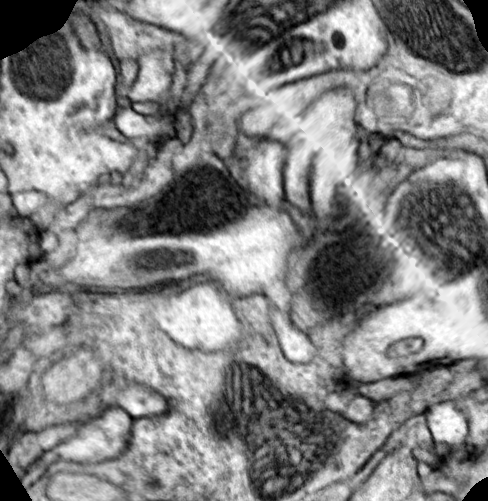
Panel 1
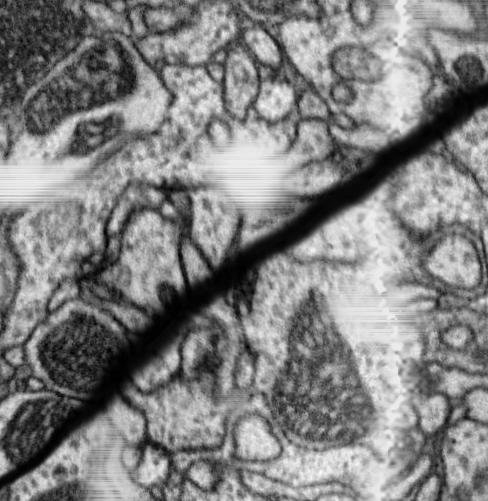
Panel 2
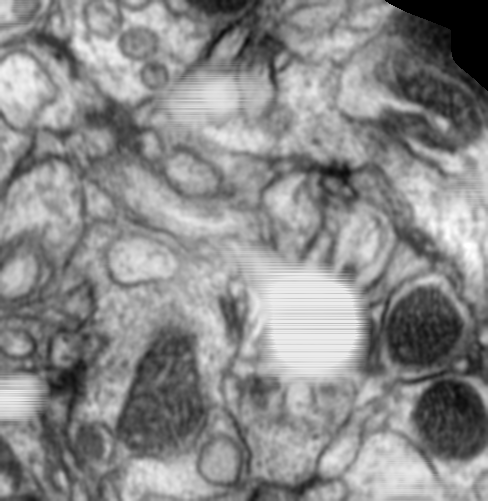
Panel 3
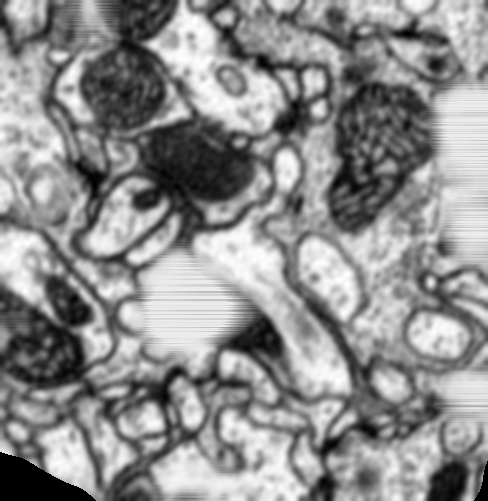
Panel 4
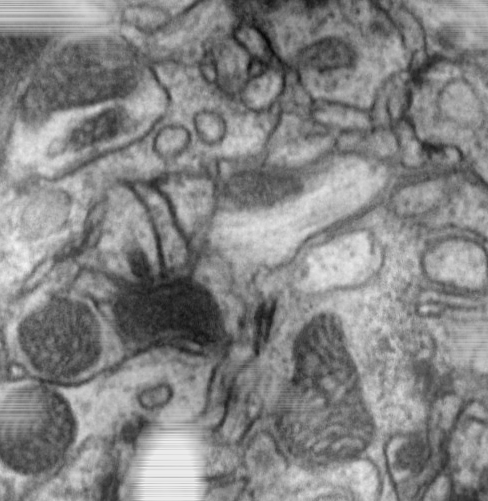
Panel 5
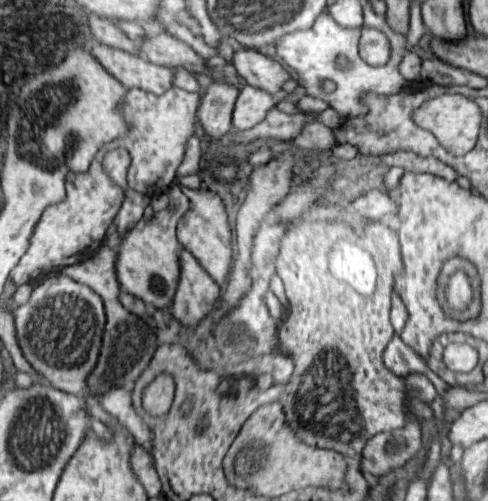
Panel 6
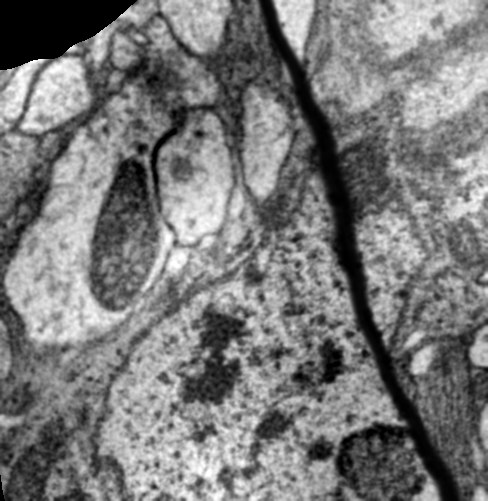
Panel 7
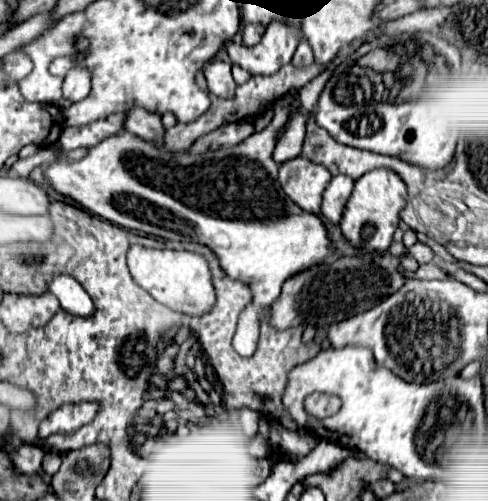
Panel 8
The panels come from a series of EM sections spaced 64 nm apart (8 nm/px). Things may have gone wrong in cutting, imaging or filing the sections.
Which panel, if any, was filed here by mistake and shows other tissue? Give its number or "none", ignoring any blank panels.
7

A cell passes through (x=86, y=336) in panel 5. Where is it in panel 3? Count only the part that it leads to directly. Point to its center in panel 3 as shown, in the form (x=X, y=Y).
(x=423, y=328)

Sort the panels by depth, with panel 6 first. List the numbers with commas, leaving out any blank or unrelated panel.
6, 3, 2, 5, 4, 1, 8

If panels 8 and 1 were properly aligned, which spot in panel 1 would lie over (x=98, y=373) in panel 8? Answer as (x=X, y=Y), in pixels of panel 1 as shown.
(x=208, y=455)

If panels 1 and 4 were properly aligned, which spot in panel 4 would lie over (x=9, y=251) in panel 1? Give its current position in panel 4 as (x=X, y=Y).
(x=369, y=459)

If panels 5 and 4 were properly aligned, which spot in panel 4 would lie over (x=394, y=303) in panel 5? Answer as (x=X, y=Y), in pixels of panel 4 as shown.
(x=403, y=271)

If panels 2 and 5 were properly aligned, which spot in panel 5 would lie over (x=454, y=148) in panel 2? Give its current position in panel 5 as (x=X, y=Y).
(x=472, y=163)

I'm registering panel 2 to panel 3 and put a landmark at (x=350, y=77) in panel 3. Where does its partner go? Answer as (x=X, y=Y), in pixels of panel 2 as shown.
(x=146, y=86)

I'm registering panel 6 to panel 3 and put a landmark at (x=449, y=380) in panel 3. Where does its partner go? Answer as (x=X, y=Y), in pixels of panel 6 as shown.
(x=34, y=391)

